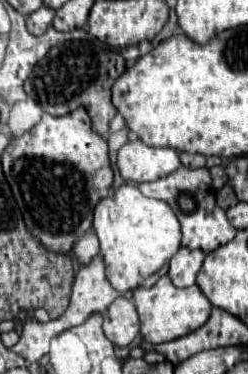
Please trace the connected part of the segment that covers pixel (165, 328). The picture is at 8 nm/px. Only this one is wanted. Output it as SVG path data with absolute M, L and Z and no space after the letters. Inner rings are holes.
M162 276L152 288L136 288L134 290L134 304L140 316L140 334L150 344L162 344L176 340L180 336L186 336L194 332L198 326L202 326L212 310L210 300L202 294L198 286L190 288L176 288L168 276Z

